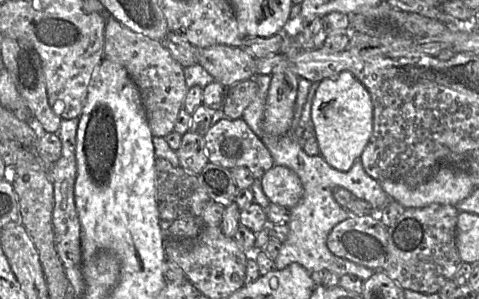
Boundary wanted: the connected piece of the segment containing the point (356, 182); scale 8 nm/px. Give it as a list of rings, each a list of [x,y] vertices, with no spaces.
[[[256,74],[253,78],[257,84],[257,93],[253,101],[243,111],[241,118],[249,128],[257,135],[270,151],[275,165],[285,166],[293,170],[303,186],[303,196],[300,202],[290,209],[288,222],[289,233],[282,243],[278,257],[274,260],[275,268],[283,270],[292,263],[298,263],[309,273],[325,269],[337,274],[355,275],[363,282],[368,280],[375,271],[356,264],[350,260],[335,256],[327,247],[326,240],[335,225],[346,220],[351,215],[341,207],[334,199],[332,190],[341,187],[348,190],[355,198],[368,202],[373,208],[371,216],[380,219],[382,209],[392,200],[382,189],[380,183],[370,177],[364,170],[362,163],[357,159],[347,172],[332,168],[321,155],[310,156],[300,146],[300,143],[290,129],[281,136],[272,136],[262,129],[264,108],[270,86],[270,74]]]

